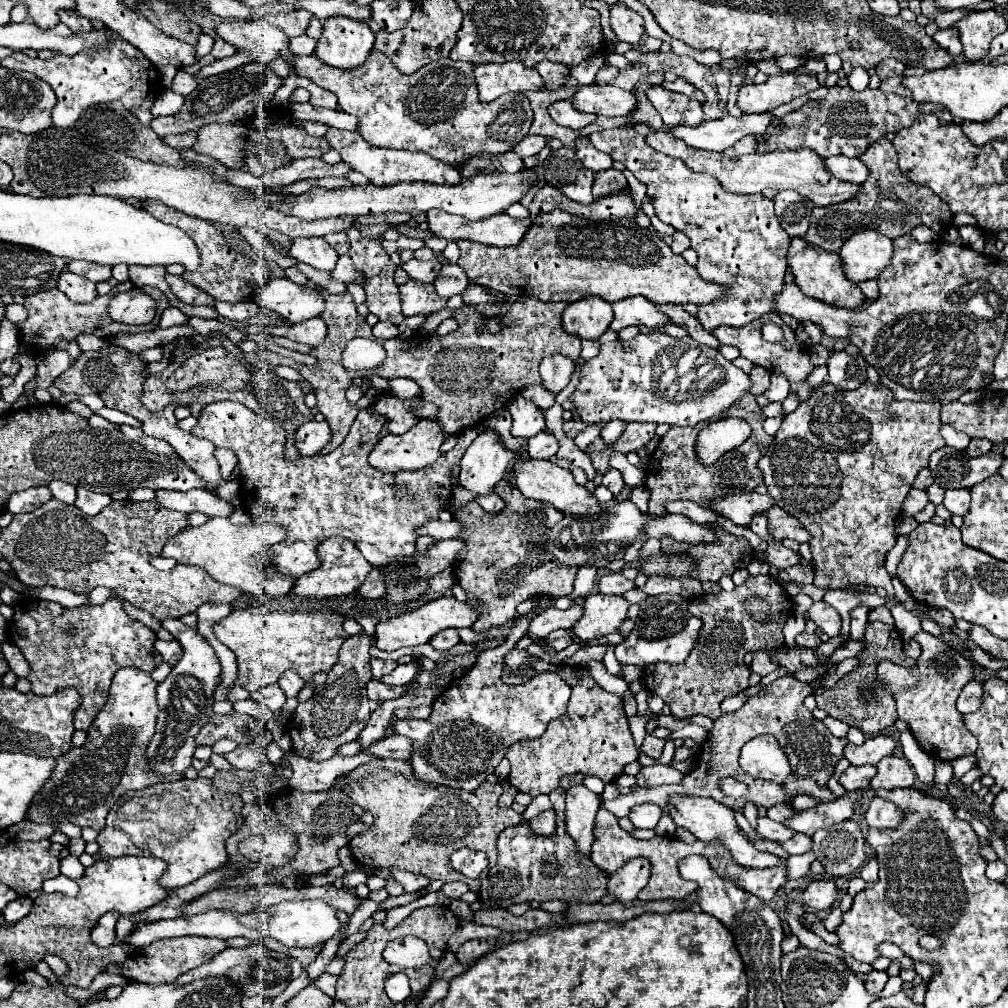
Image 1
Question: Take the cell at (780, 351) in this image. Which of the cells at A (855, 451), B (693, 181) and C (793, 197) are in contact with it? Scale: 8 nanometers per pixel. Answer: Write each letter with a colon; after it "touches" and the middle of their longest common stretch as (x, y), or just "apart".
A: touches (809, 397)
B: touches (745, 323)
C: apart

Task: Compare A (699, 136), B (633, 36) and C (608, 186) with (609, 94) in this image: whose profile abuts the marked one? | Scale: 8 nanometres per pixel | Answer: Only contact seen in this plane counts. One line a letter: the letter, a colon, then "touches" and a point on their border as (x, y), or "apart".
A: apart
B: apart
C: apart

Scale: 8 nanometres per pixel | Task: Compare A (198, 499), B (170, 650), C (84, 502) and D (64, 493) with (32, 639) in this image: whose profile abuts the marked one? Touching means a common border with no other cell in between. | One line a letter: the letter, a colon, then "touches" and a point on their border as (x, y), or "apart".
A: apart
B: touches (158, 650)
C: apart
D: apart

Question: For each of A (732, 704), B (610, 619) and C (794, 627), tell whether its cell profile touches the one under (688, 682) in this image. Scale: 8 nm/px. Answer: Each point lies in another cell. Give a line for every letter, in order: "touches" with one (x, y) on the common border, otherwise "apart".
A: touches (725, 699)
B: apart
C: touches (783, 626)

